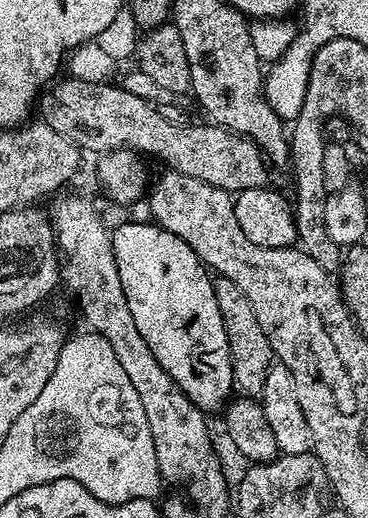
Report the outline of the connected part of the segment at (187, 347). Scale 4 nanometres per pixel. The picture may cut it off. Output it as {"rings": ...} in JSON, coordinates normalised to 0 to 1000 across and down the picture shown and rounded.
{"rings":[[[399,429],[326,431],[299,446],[304,494],[337,560],[342,589],[353,589],[353,612],[364,612],[375,643],[386,643],[386,658],[408,666],[418,697],[429,697],[429,705],[440,705],[440,712],[462,720],[473,743],[484,743],[484,751],[495,751],[495,759],[505,759],[505,766],[516,766],[516,774],[546,793],[595,795],[633,761],[636,741],[611,627],[603,604],[592,604],[587,548],[573,537],[565,541],[568,517],[554,514],[527,481],[516,481],[516,473],[495,465],[495,458],[462,450],[421,429]]]}

